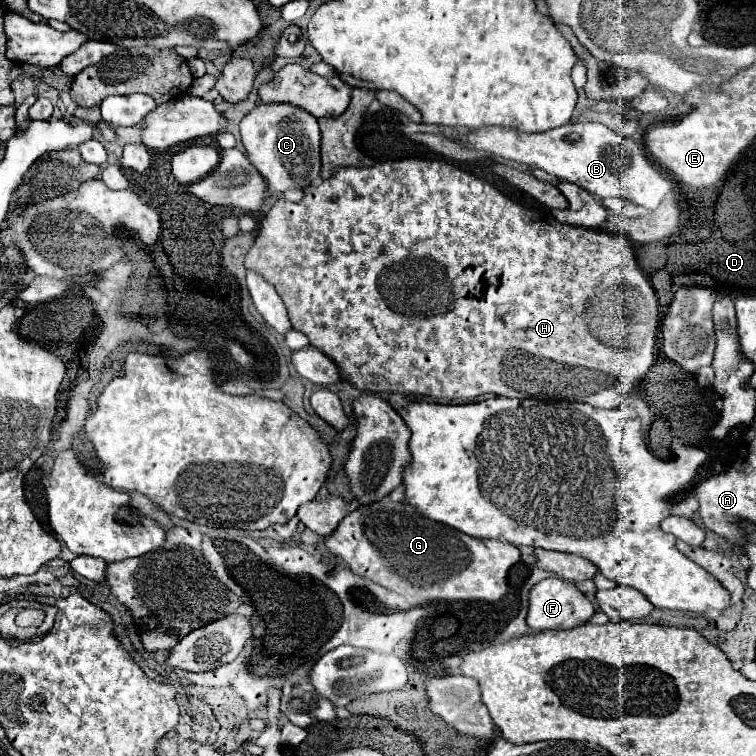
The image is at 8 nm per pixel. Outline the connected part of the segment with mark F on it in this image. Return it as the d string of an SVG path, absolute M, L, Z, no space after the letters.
M550 577L536 583L530 589L530 609L528 609L528 627L532 631L546 631L546 629L570 629L586 623L594 615L592 603L576 589L574 583L568 583L560 577Z

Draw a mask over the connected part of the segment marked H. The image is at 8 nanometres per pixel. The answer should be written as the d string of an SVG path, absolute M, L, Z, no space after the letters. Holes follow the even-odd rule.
M398 159L398 161L386 161L386 163L376 163L374 167L344 167L340 169L336 175L332 175L330 179L322 181L320 185L310 185L304 189L304 197L302 201L294 203L288 199L276 199L276 203L272 205L272 209L268 211L268 215L262 221L260 233L252 245L252 249L246 253L246 267L258 271L260 275L264 275L266 281L270 281L278 295L282 297L290 323L296 331L302 331L308 339L310 345L320 349L326 357L330 357L336 367L338 373L344 381L348 381L350 385L354 385L356 389L362 391L394 391L394 393L416 393L416 395L430 395L436 399L446 399L446 401L456 401L456 399L474 399L478 395L504 395L504 397L516 397L516 399L524 399L524 397L548 397L548 399L568 399L568 401L584 401L596 407L618 407L632 391L632 387L636 385L636 381L640 381L652 367L654 363L654 345L656 345L656 333L658 333L658 297L648 281L646 275L642 275L642 269L638 267L636 259L634 259L634 249L632 249L632 241L624 239L624 235L612 235L612 233L604 233L604 231L594 231L594 229L584 229L584 227L568 227L564 223L560 223L550 211L540 211L540 209L524 209L522 205L510 201L508 197L504 197L498 189L494 189L490 183L446 163L446 161L432 161L432 159ZM470 183L482 183L482 191L480 193L472 193L470 191ZM516 353L528 353L532 357L538 359L538 363L512 363L512 357Z

